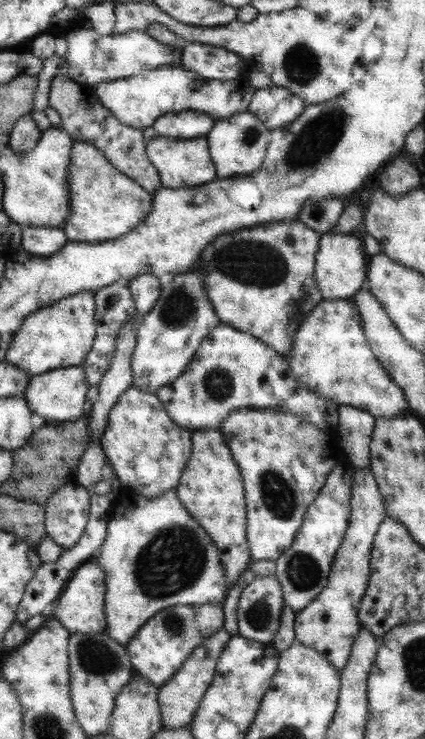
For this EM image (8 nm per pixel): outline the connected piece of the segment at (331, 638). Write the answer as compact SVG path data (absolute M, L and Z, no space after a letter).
M369 467L354 468L351 494L350 521L340 548L337 548L326 588L306 608L296 612L294 621L295 640L314 648L340 671L349 661L352 646L361 629L358 610L369 583L373 539L387 514L378 484Z

